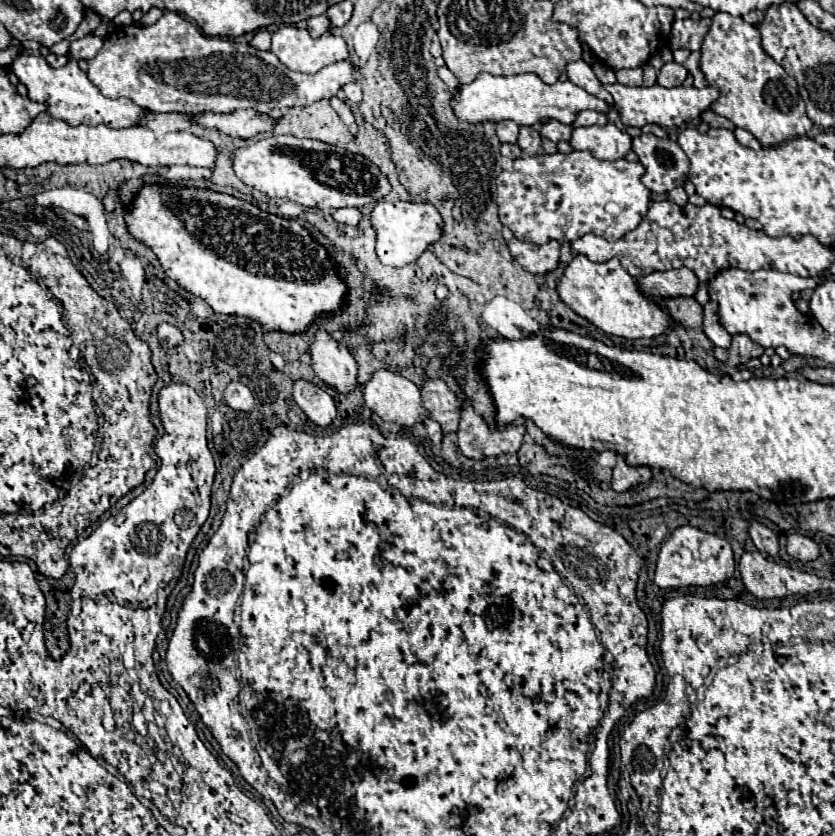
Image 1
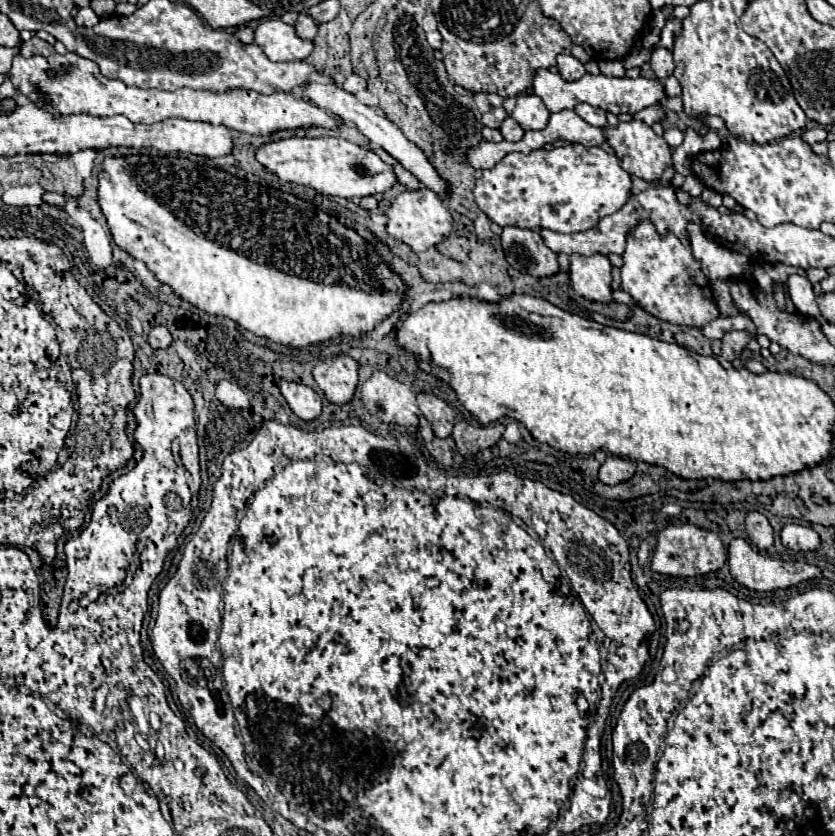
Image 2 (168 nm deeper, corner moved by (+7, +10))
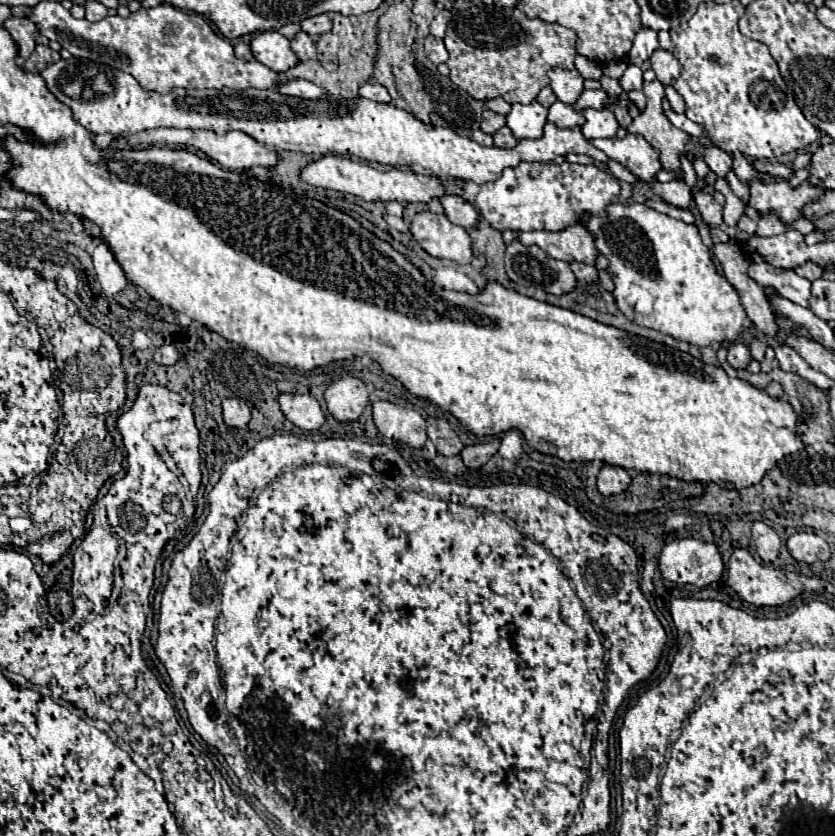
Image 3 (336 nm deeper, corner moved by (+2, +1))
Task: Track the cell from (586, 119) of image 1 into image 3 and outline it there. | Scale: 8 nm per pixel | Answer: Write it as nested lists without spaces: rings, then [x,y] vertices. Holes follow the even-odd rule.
[[[587,108],[583,110],[583,116],[585,116],[585,126],[583,126],[583,136],[587,140],[593,140],[593,138],[613,138],[619,130],[619,122],[613,114],[611,108],[601,108],[601,110],[593,110],[593,108]]]

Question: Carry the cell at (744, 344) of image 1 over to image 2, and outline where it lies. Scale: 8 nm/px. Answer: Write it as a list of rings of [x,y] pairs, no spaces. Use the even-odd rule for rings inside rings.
[[[728,331],[722,337],[722,357],[728,361],[734,361],[736,357],[740,357],[742,349],[750,343],[752,335],[748,331]]]

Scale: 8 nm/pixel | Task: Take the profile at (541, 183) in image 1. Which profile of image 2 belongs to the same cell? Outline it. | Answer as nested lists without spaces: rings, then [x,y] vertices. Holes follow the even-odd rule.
[[[568,143],[564,147],[552,149],[536,149],[528,155],[508,153],[496,167],[484,169],[474,187],[476,205],[490,217],[490,221],[500,227],[514,225],[522,229],[550,229],[558,233],[576,233],[588,231],[598,225],[598,221],[606,215],[620,211],[630,199],[632,179],[620,167],[620,159],[616,155],[608,155],[602,147],[584,147],[578,143]]]

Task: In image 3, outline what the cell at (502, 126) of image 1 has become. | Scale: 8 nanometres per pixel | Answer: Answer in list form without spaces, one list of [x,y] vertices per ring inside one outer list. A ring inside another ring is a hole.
[[[489,110],[483,112],[481,130],[483,130],[485,134],[493,134],[493,132],[497,132],[497,128],[503,128],[503,126],[505,126],[505,116],[495,114],[495,112],[489,112]]]

